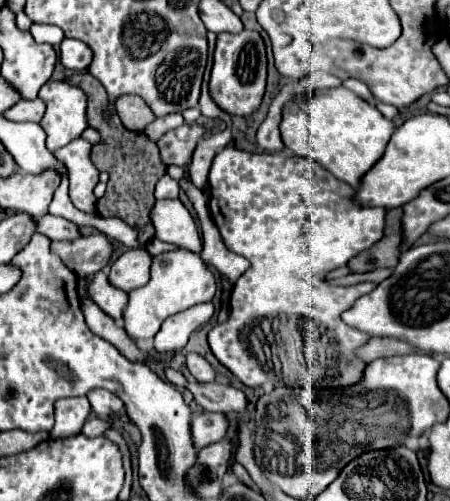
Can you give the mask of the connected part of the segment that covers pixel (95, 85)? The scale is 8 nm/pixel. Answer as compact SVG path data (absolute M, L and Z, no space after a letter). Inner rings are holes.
M73 74L65 78L65 82L75 84L87 94L87 122L91 128L95 128L101 134L101 142L93 144L91 148L91 162L97 166L97 170L105 170L109 174L107 192L103 198L97 200L97 214L99 216L119 216L131 226L139 228L139 240L147 244L155 236L155 226L151 222L151 208L155 206L153 188L157 180L167 172L167 168L159 160L157 144L143 132L131 132L127 130L117 112L115 106L107 100L107 92L99 80L95 80L91 74ZM131 172L133 172L133 198L131 198Z

